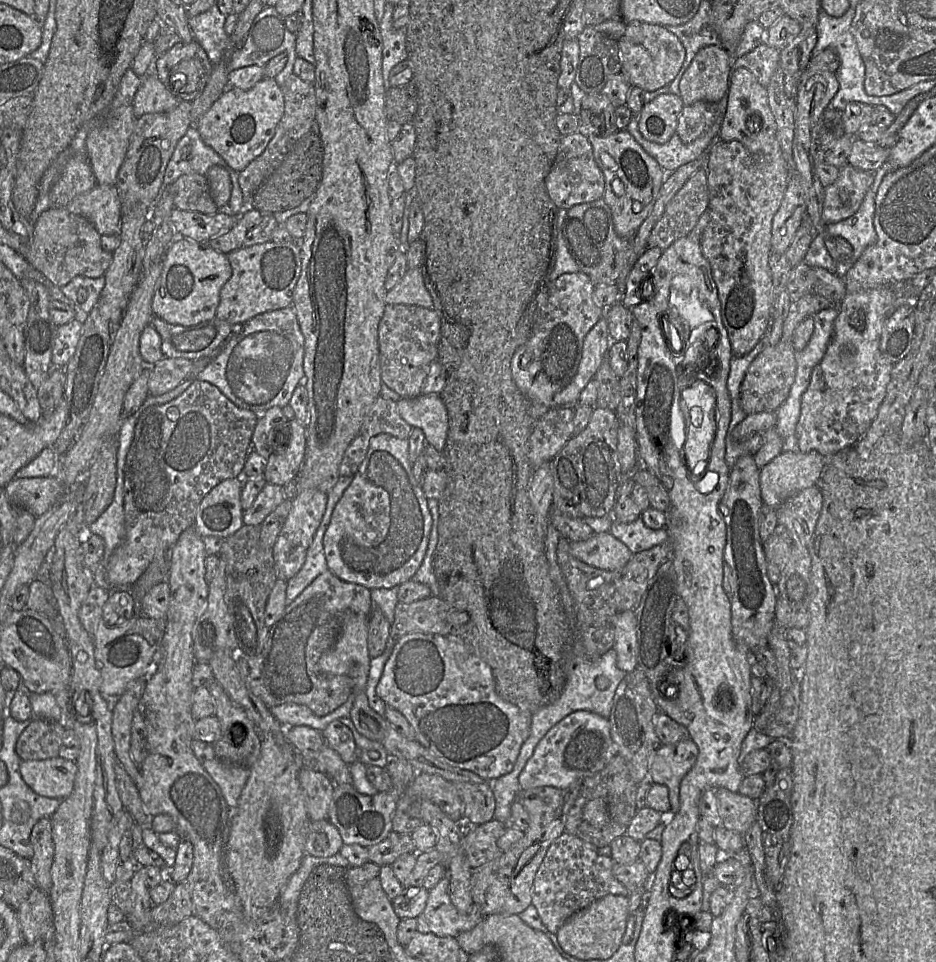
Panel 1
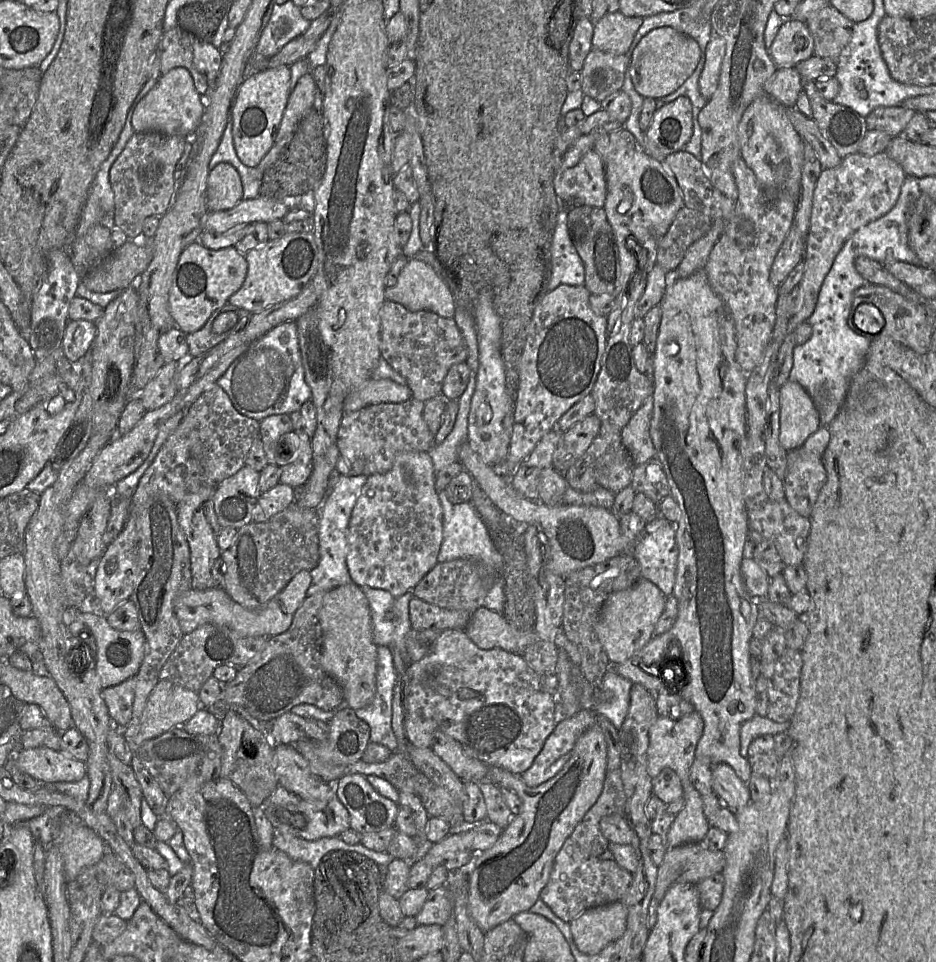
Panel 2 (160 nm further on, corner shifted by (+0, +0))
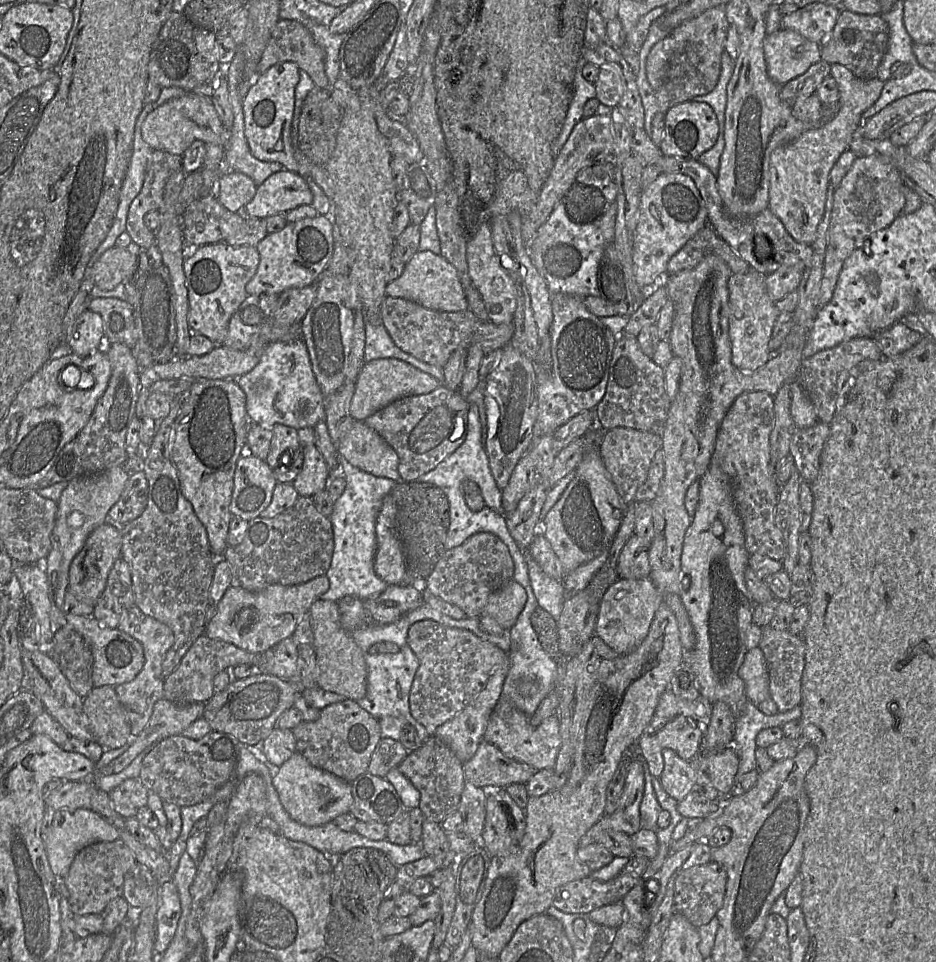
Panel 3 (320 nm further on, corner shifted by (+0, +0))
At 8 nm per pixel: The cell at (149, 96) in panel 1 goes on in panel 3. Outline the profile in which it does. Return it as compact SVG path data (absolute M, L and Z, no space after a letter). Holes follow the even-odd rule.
M188 93L182 97L170 99L151 111L142 124L142 137L153 150L175 155L183 155L195 140L201 140L206 144L222 145L225 153L228 131L224 128L211 97Z

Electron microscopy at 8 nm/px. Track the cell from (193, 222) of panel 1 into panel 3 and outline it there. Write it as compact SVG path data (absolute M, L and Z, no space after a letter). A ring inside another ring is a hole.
M288 170L279 171L258 186L253 199L244 207L247 218L266 219L285 214L301 205L311 205L313 195L305 179Z

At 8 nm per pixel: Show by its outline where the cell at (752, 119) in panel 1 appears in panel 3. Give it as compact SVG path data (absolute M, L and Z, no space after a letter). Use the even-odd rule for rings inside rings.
M832 64L830 75L836 80L839 90L836 116L778 147L770 159L768 209L783 223L793 240L809 246L815 241L818 225L823 218L830 171L862 126L863 112L878 100L884 86L877 78L858 78L841 64Z

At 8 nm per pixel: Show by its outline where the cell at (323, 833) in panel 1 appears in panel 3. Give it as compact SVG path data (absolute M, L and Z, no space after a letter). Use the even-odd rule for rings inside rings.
M297 751L275 769L272 783L283 808L289 816L305 826L314 827L332 822L337 816L350 812L353 804L350 783L312 766Z

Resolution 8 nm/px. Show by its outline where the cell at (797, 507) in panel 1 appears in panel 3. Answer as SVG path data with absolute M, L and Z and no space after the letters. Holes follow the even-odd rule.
M817 422L811 427L793 431L789 455L795 462L795 468L803 481L812 483L819 472L820 457L829 436L829 425Z

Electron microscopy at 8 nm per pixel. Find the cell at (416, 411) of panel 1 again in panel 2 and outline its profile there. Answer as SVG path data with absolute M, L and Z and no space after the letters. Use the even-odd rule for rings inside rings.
M469 442L464 443L458 454L458 460L472 480L472 486L477 485L490 499L493 505L502 512L513 524L524 528L535 525L547 535L550 548L550 569L565 578L571 572L607 561L626 552L626 540L621 532L619 517L612 511L592 505L560 504L548 506L537 500L528 500L520 496L511 486L509 478L498 475L493 466L485 464Z

